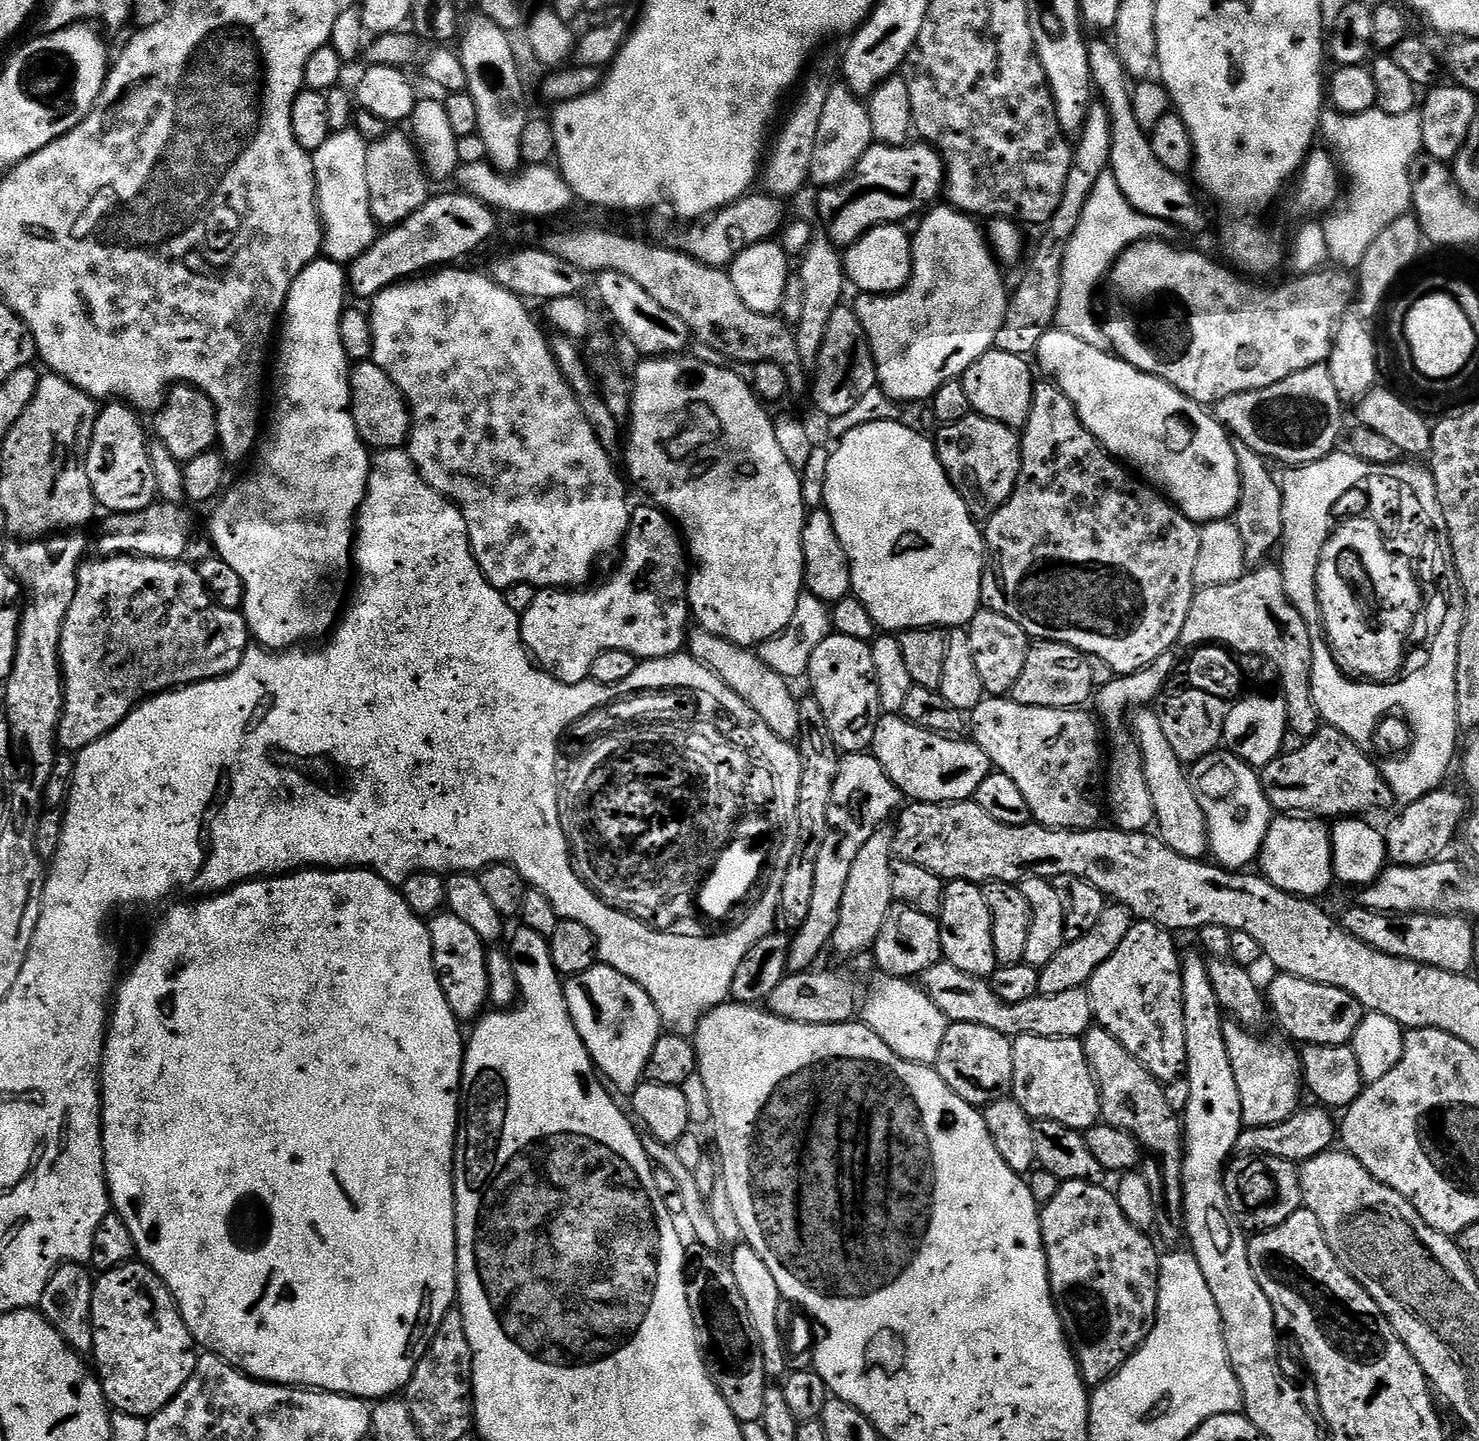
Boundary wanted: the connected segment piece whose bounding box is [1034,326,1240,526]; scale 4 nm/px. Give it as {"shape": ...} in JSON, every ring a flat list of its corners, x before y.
{"shape":[[1055,326,1049,328,1046,334,1042,334,1042,339,1038,341,1038,346,1034,353,1034,360,1038,368,1038,363,1040,363,1041,370,1048,375,1045,377,1050,378,1051,383,1060,387,1066,394,1066,398,1070,398,1070,402,1074,402,1074,406,1078,410,1078,418,1082,418,1086,430,1090,430,1090,434,1094,434,1096,441,1117,461,1131,466,1149,485,1159,489,1185,516,1189,516,1189,518,1195,520,1197,525,1203,526,1215,520,1227,520,1235,513,1236,507,1240,502,1240,470,1238,468,1236,451,1232,445,1233,437,1230,435,1228,429,1223,428,1216,421,1215,415,1211,411,1206,410,1205,405,1195,404,1193,400,1186,398,1174,386,1170,386,1156,376,1151,376,1134,366,1130,366,1111,351,1105,350,1103,347,1095,348,1094,346,1090,346,1090,342,1082,342,1082,338,1074,338,1074,334,1066,334,1066,330]]}

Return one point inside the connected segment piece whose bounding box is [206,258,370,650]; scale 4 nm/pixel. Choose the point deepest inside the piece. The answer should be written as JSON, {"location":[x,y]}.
{"location":[288,530]}

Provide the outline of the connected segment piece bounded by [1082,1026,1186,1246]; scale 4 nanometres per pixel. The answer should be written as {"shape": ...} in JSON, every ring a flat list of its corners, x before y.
{"shape":[[1093,1026,1084,1033,1084,1049,1088,1055,1088,1062,1092,1065,1092,1072,1096,1075,1096,1085,1100,1087,1100,1114,1103,1123,1114,1126,1118,1130,1126,1130,1136,1141,1141,1149,1148,1152,1152,1157,1145,1159,1142,1164,1142,1171,1146,1182,1150,1182,1150,1190,1154,1197,1154,1206,1158,1209,1158,1218,1154,1229,1155,1235,1160,1235,1159,1243,1164,1246,1176,1246,1185,1239,1184,1230,1184,1137,1182,1135,1182,1120,1177,1112,1170,1110,1170,1102,1166,1102,1164,1093,1165,1085,1154,1079,1150,1070,1114,1038,1106,1029]]}

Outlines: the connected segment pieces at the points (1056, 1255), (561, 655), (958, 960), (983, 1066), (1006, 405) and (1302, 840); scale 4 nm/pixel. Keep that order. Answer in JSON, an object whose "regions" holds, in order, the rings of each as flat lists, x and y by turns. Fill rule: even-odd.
{"regions":[[[1066,1180,1061,1183,1058,1194,1040,1208,1040,1229,1052,1295,1063,1305,1060,1319,1064,1321,1076,1365,1084,1375,1084,1383,1089,1386,1108,1381,1147,1340,1156,1322,1158,1290,1162,1283,1162,1256,1159,1251,1156,1253,1153,1237,1138,1230,1138,1226,1122,1214,1115,1191,1108,1189,1107,1192,1106,1189,1081,1180]],[[633,507,628,521,628,534,624,537,619,553,620,565,612,577,601,588,587,590,561,590,550,588,537,591,530,610,520,617,520,633,524,646,533,661,550,673,558,682,581,684,589,679,598,654,606,650,626,650,634,654,637,661,666,658,685,651,690,635,690,609,688,607,688,582,690,560,686,555,686,544,677,525,667,512,655,507]],[[954,880,945,883,944,901,938,919,944,951,943,959,971,976,991,977,998,965,994,954,990,906,986,906,983,887,972,883,971,880]],[[949,1023,934,1067,942,1082,946,1082,958,1098,983,1110,1011,1093,1014,1078,1012,1040,998,1034,998,1030,990,1030,990,1026]],[[995,350,982,354,982,358,974,361,962,377,973,413,990,418,994,422,1002,422,1013,430,1023,429,1024,423,1030,418,1034,387,1033,365,1028,363,1023,356]],[[1304,814,1277,815,1268,827,1258,857,1258,868,1264,879,1289,896,1320,898,1316,896,1322,895,1334,884,1332,834,1329,825,1323,819,1309,818]]]}

